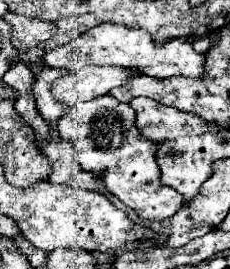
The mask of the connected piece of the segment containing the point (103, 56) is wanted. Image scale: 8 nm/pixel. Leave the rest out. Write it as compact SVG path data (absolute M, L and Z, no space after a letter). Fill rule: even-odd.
M100 24L76 40L54 48L42 56L44 66L66 68L68 72L76 72L82 66L118 66L130 68L138 74L146 74L152 78L172 78L172 76L190 76L198 78L204 74L204 54L198 54L192 48L192 42L186 40L170 40L166 44L154 44L152 36L142 28L126 28L122 24Z

